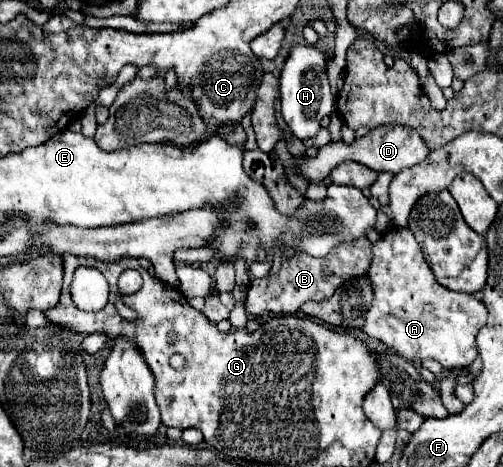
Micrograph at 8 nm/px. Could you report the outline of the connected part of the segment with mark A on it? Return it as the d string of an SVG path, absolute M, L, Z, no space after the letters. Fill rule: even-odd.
M393 226L373 244L373 264L369 268L369 280L373 286L373 300L365 314L363 324L363 332L369 338L381 340L395 352L401 352L401 356L405 356L409 362L433 358L441 362L445 370L473 364L473 360L477 358L475 336L479 328L487 322L487 308L475 294L451 292L447 288L441 288L441 284L437 284L429 264L425 262L425 254L421 252L421 246L417 244L409 228Z

